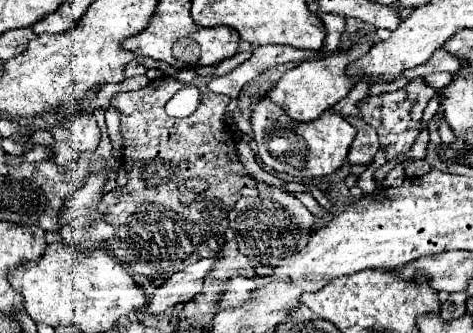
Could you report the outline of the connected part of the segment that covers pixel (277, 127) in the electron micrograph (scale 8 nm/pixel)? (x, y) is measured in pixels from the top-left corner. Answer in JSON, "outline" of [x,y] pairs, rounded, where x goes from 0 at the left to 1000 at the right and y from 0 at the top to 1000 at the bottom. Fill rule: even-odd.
{"outline":[[[552,300],[535,318],[531,378],[556,492],[590,523],[615,529],[619,541],[683,535],[704,523],[734,480],[738,444],[751,420],[751,384],[725,348],[700,330],[679,342],[670,360],[636,372],[607,354],[598,324],[573,300]]]}

